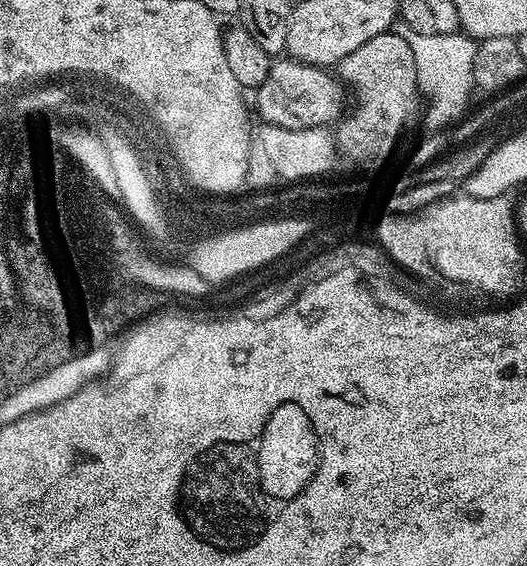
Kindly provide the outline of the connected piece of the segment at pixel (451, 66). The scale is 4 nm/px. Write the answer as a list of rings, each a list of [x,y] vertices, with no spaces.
[[[465,33],[452,35],[410,35],[407,36],[408,45],[413,47],[412,57],[416,61],[416,81],[418,90],[430,102],[430,108],[425,108],[424,119],[430,129],[442,129],[447,125],[463,118],[466,106],[470,103],[470,91],[475,90],[473,79],[473,59],[476,57],[478,43]]]

